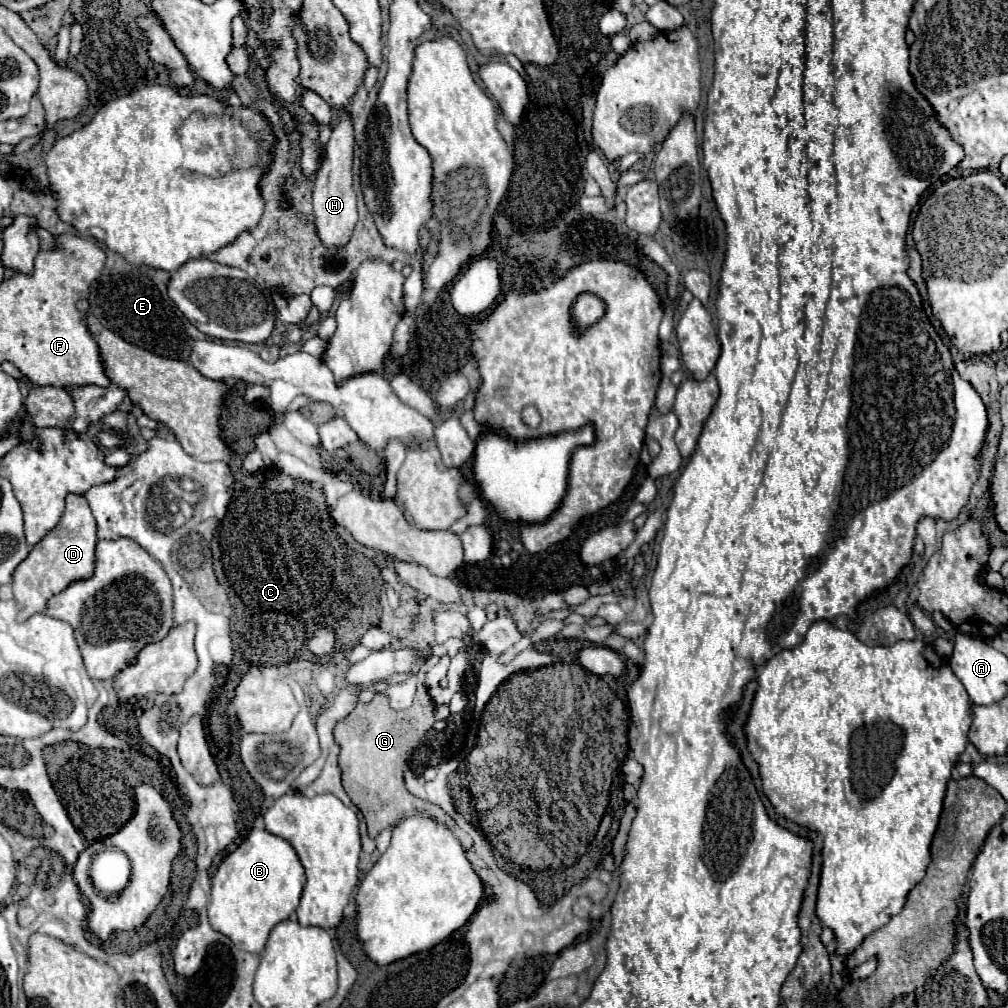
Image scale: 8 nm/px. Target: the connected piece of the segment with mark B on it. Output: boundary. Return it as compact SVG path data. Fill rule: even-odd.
M252 829L250 835L242 841L242 845L220 863L220 867L216 869L212 877L212 893L210 893L210 905L208 905L210 925L218 933L230 937L238 949L248 953L262 953L272 927L294 915L300 903L300 891L304 889L304 883L306 883L304 867L296 851L292 849L292 845L268 833L266 829Z

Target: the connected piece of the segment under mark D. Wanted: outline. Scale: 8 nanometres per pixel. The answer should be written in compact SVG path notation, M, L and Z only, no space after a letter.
M70 493L66 497L66 511L62 521L32 549L32 553L14 571L14 599L18 601L18 619L26 621L34 613L46 611L52 595L64 591L70 583L92 577L94 547L96 547L96 521L84 495Z

